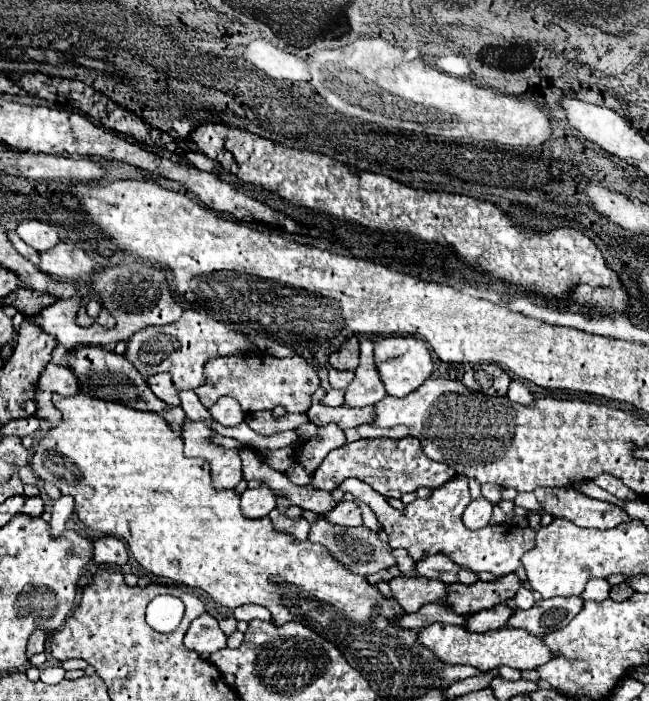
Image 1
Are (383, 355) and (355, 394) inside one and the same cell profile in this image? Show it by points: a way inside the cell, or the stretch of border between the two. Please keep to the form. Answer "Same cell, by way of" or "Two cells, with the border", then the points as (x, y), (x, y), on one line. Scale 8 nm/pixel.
Two cells, with the border (373, 339), (374, 361), (376, 367), (378, 368), (378, 373), (380, 379), (382, 380), (383, 388), (385, 388), (387, 395)

